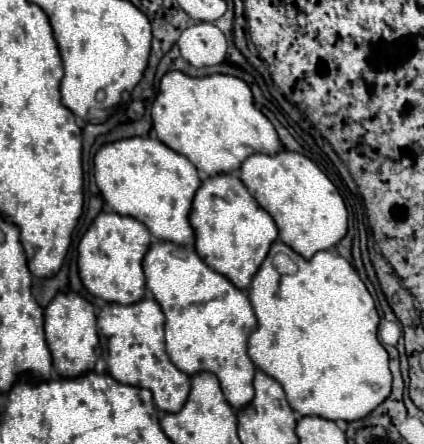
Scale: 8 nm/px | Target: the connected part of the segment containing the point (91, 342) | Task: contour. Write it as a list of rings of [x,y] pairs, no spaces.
[[[58,292],[46,306],[44,318],[46,318],[46,326],[44,326],[46,342],[52,352],[54,370],[66,378],[76,378],[76,376],[92,370],[100,356],[94,306],[76,292]]]

